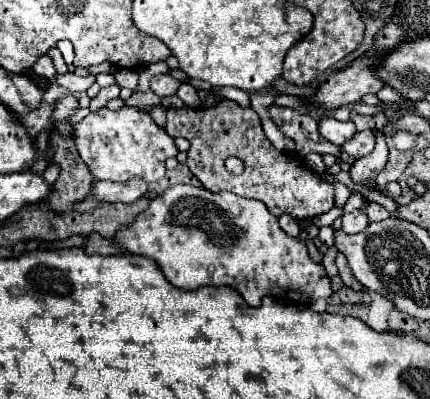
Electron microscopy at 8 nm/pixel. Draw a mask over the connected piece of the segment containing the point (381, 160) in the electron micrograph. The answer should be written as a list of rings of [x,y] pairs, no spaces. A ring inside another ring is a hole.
[[[377,129],[377,131],[375,131],[375,137],[377,137],[375,149],[373,149],[369,155],[357,159],[357,161],[351,165],[351,169],[349,169],[351,179],[353,179],[357,185],[365,187],[365,189],[373,189],[373,183],[375,183],[377,175],[381,173],[381,169],[385,167],[385,161],[387,161],[387,145],[385,145],[383,129]]]

